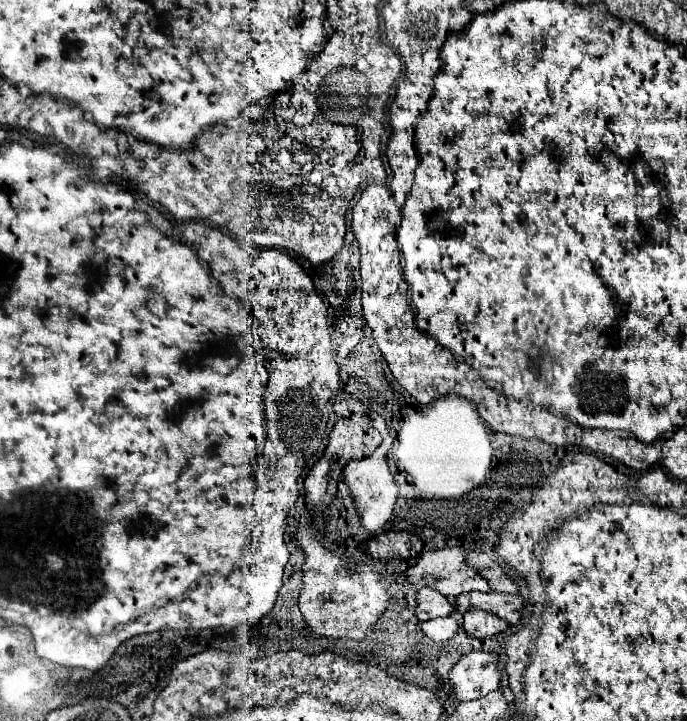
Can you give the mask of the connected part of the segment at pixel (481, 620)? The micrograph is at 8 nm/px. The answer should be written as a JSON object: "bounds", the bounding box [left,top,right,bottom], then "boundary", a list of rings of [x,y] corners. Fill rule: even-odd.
{"bounds":[462,610,510,638],"boundary":[[[468,610],[462,618],[462,626],[470,636],[488,638],[508,630],[510,624],[504,622],[502,618],[496,618],[496,614],[488,614],[486,610]]]}

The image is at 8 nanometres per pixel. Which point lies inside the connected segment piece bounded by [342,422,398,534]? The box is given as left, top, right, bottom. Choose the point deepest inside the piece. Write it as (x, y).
(376, 491)

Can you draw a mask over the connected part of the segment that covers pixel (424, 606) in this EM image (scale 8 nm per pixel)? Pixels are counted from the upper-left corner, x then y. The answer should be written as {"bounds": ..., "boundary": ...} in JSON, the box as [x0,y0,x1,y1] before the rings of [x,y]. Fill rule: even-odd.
{"bounds":[416,588,454,620],"boundary":[[[422,588],[418,592],[418,606],[416,616],[418,620],[432,620],[432,618],[444,618],[454,610],[450,600],[432,588]]]}

